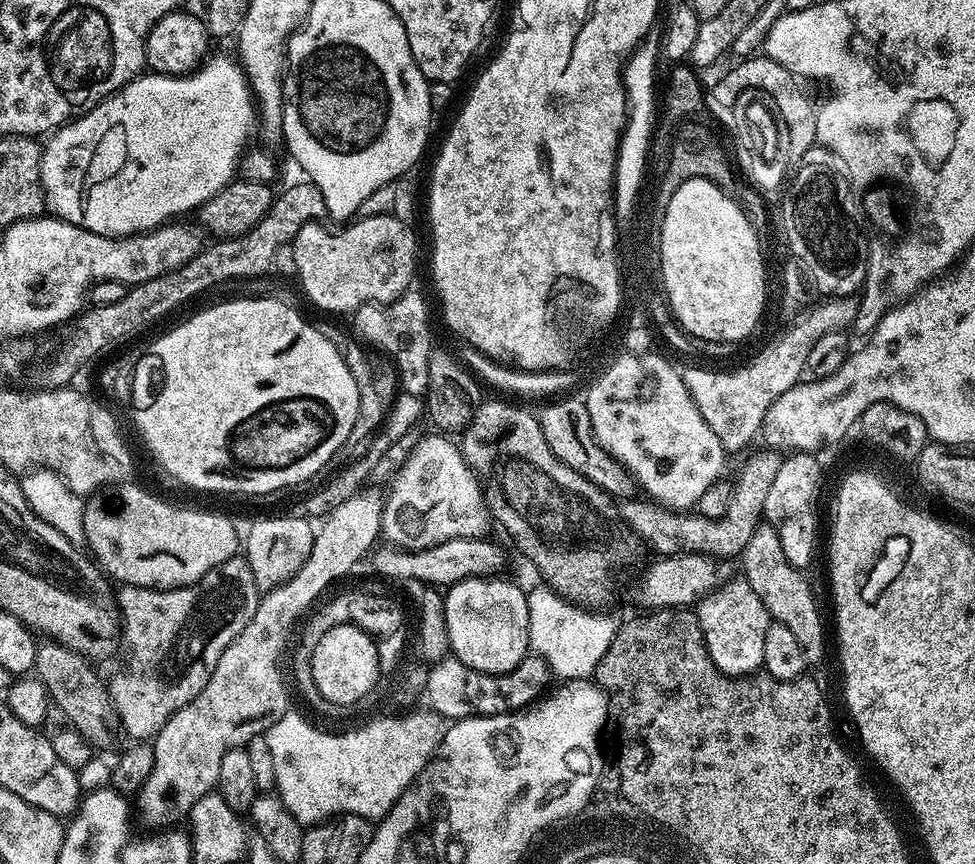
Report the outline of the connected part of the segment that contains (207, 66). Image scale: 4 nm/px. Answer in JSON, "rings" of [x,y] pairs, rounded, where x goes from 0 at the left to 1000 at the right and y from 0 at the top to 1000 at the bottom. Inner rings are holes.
{"rings":[[[214,64],[200,81],[188,88],[169,88],[167,86],[145,86],[138,93],[128,97],[122,106],[116,106],[98,125],[93,125],[86,134],[61,147],[48,159],[49,168],[44,168],[41,178],[41,214],[45,218],[45,234],[48,244],[54,251],[67,255],[70,259],[79,259],[106,273],[138,273],[144,269],[154,269],[165,259],[185,252],[188,245],[208,242],[215,229],[219,229],[233,213],[243,207],[248,182],[259,166],[258,156],[265,148],[265,122],[261,115],[258,98],[254,96],[249,78],[234,65]]]}

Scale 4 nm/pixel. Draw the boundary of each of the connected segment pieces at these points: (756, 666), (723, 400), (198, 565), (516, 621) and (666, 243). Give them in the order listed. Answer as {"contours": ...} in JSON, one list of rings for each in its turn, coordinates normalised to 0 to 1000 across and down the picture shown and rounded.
{"contours":[[[[757,669],[753,676],[745,681],[732,683],[713,705],[718,718],[720,734],[724,743],[724,752],[744,782],[770,782],[778,779],[784,772],[782,751],[786,744],[786,729],[790,714],[786,701],[782,701],[782,692],[773,688],[766,671]]],[[[853,345],[834,355],[826,365],[822,378],[815,378],[811,388],[799,394],[793,403],[784,398],[778,404],[779,412],[773,413],[771,421],[756,431],[729,431],[726,426],[701,427],[702,444],[708,451],[720,484],[724,484],[724,493],[736,502],[743,520],[763,519],[774,505],[776,508],[781,503],[786,475],[790,475],[790,470],[794,470],[794,465],[802,461],[806,451],[822,443],[835,398],[850,382],[870,380],[875,374],[878,360],[879,353],[870,345]]],[[[119,558],[114,563],[89,575],[86,584],[86,624],[88,634],[98,642],[98,648],[116,667],[117,670],[123,671],[124,677],[136,676],[143,681],[162,681],[171,683],[173,681],[192,681],[194,676],[201,676],[215,660],[219,660],[224,655],[228,655],[228,650],[232,650],[238,644],[243,642],[244,635],[247,633],[247,622],[242,622],[242,611],[238,608],[238,602],[234,597],[229,597],[226,593],[204,593],[201,588],[184,588],[181,583],[171,583],[168,579],[163,579],[160,574],[155,574],[148,565],[143,565],[139,560],[131,560],[135,558]]],[[[485,667],[483,671],[472,671],[463,677],[455,690],[463,758],[478,771],[504,782],[527,775],[544,755],[544,711],[538,682],[513,670]]],[[[712,206],[711,208],[699,211],[699,215],[695,215],[695,220],[691,220],[679,257],[677,292],[678,313],[683,317],[682,338],[689,338],[691,363],[696,363],[697,372],[706,375],[709,384],[718,384],[718,389],[730,389],[735,396],[742,396],[742,394],[750,396],[754,389],[763,389],[763,384],[767,384],[767,380],[773,380],[771,378],[771,372],[781,374],[784,363],[781,360],[779,296],[775,292],[775,278],[771,278],[771,263],[758,236],[751,233],[739,218],[732,215],[732,211],[721,208],[720,206]]]]}

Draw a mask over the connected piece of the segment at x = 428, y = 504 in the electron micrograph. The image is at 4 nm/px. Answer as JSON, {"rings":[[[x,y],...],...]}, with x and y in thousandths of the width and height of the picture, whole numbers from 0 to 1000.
{"rings":[[[455,502],[436,503],[401,557],[402,567],[397,569],[394,582],[392,612],[393,624],[399,631],[437,634],[466,623],[497,619],[503,598],[496,584],[493,557],[482,541],[477,524],[459,509],[463,508]]]}

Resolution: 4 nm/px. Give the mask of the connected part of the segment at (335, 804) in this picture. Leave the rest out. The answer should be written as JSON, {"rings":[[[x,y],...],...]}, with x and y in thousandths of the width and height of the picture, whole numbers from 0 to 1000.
{"rings":[[[296,822],[289,832],[281,836],[274,845],[277,873],[281,873],[282,916],[291,931],[324,931],[324,944],[333,950],[350,942],[370,944],[383,951],[394,948],[394,943],[408,928],[408,924],[431,892],[447,874],[451,855],[455,853],[457,834],[455,830],[442,822],[435,824],[419,823],[414,828],[390,829],[378,838],[370,840],[366,847],[354,852],[344,852],[323,843],[316,833],[311,833],[304,822]]]}

